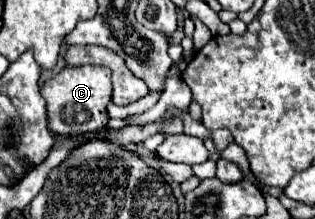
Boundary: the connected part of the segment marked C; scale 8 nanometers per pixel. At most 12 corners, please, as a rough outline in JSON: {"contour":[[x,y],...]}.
{"contour":[[64,68],[40,88],[54,134],[108,124],[110,74]]}

